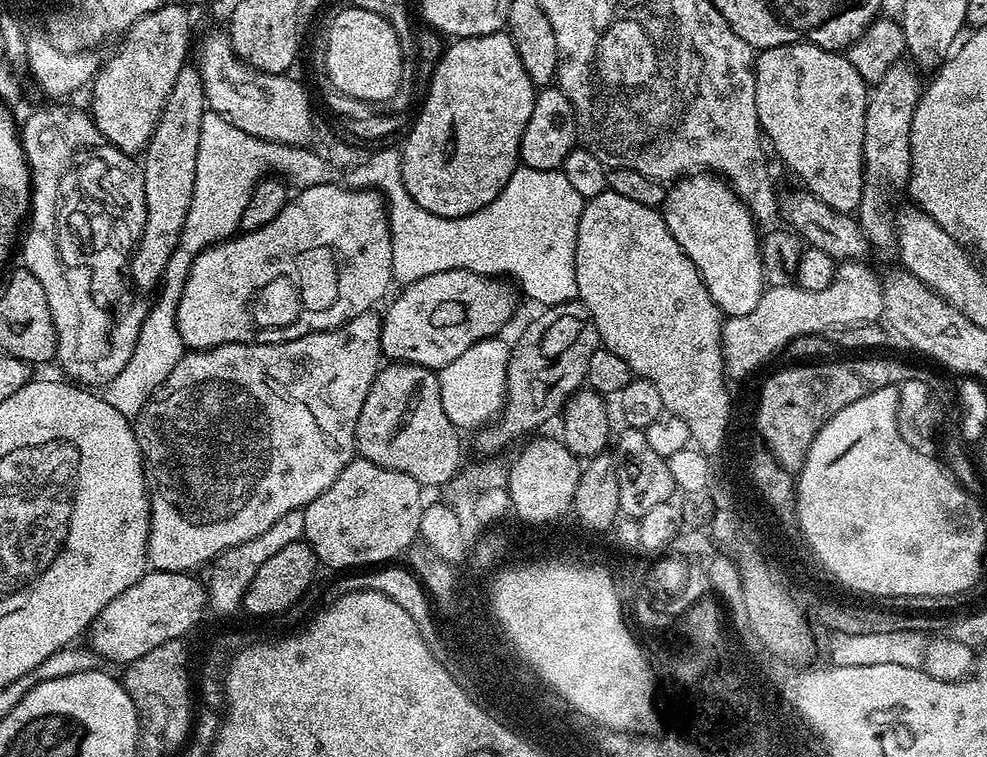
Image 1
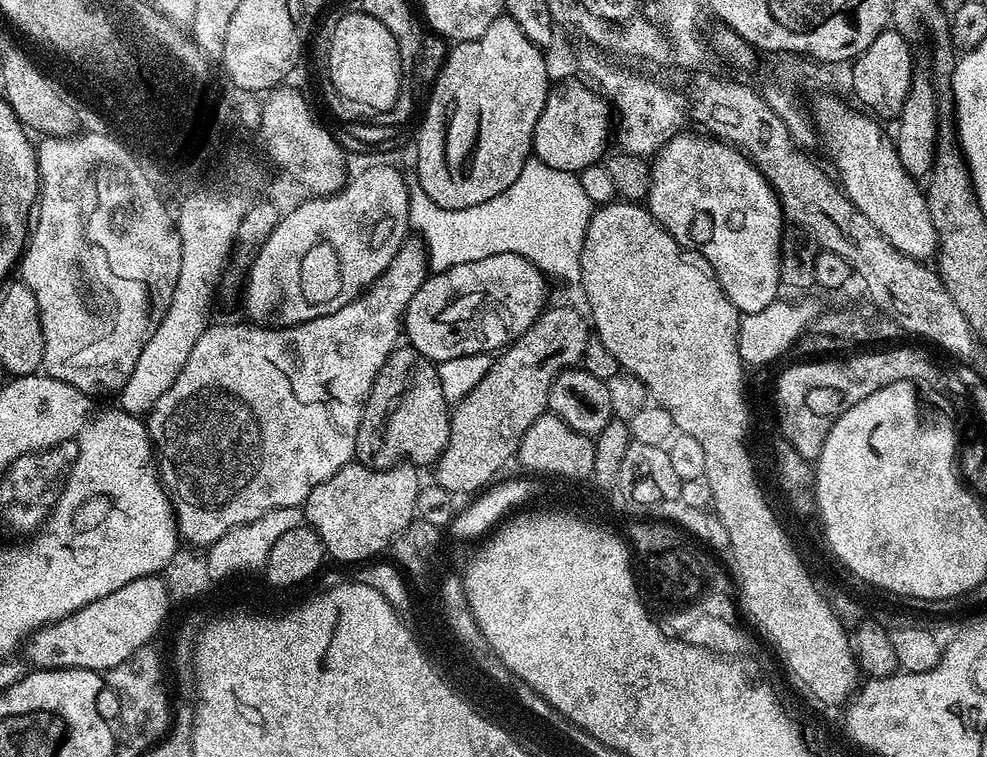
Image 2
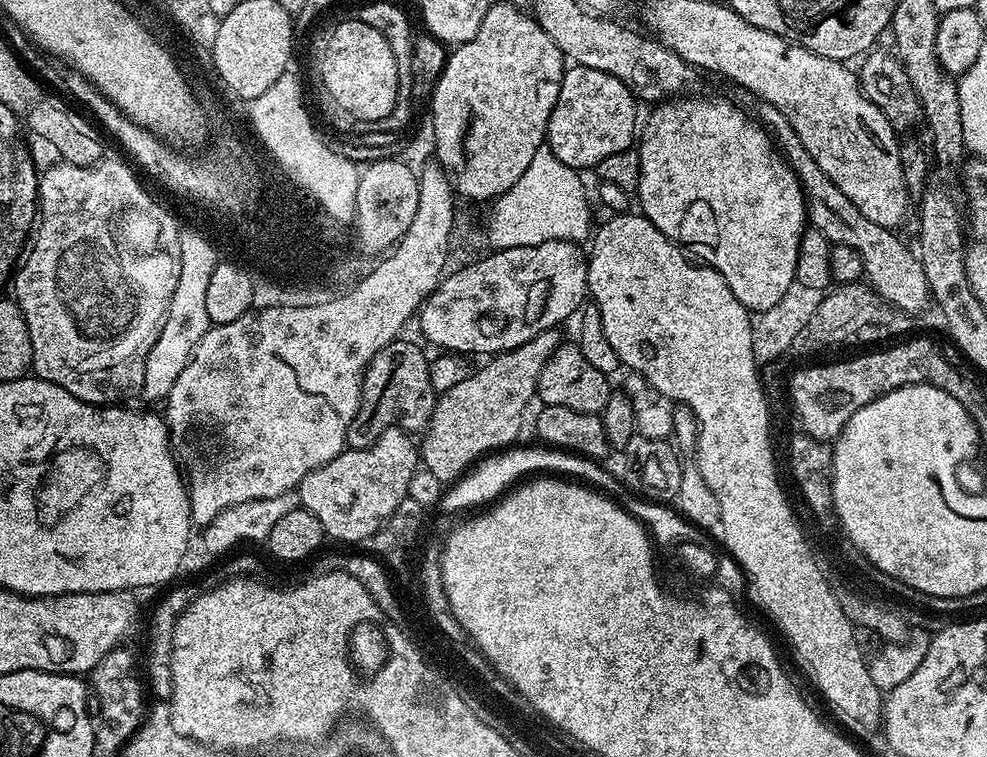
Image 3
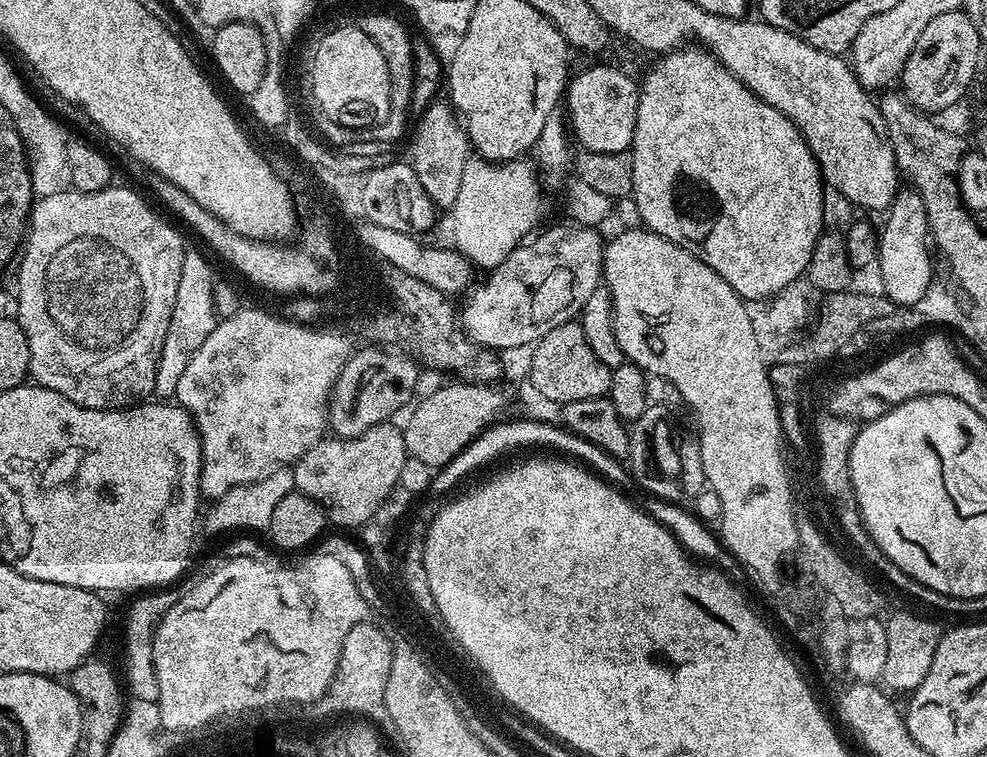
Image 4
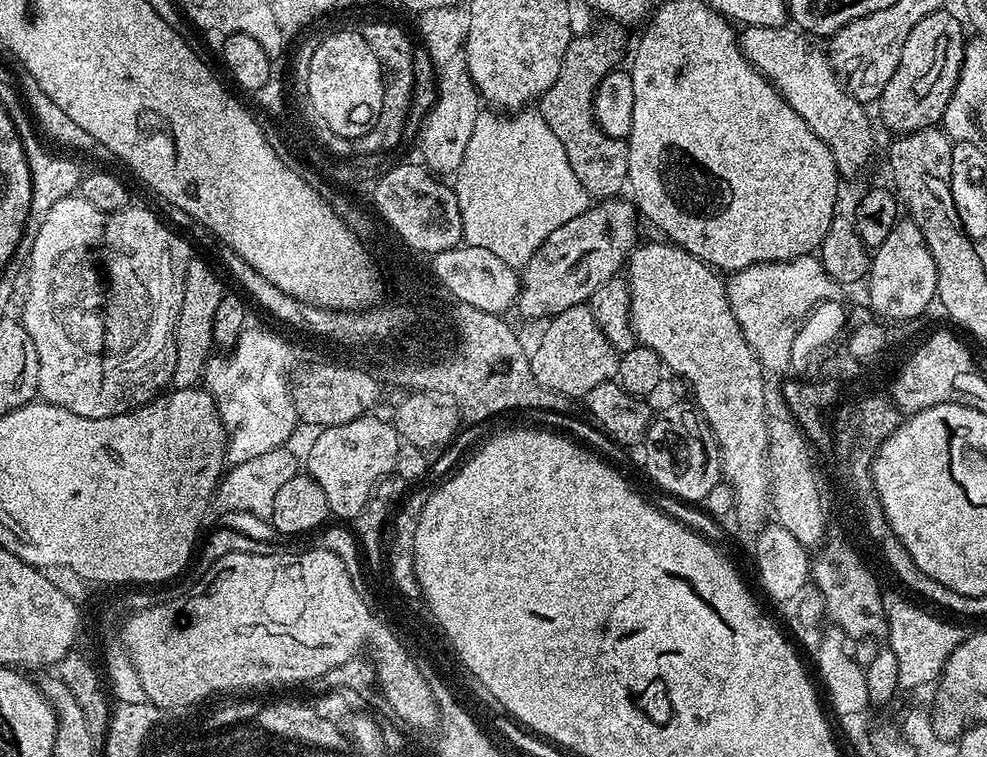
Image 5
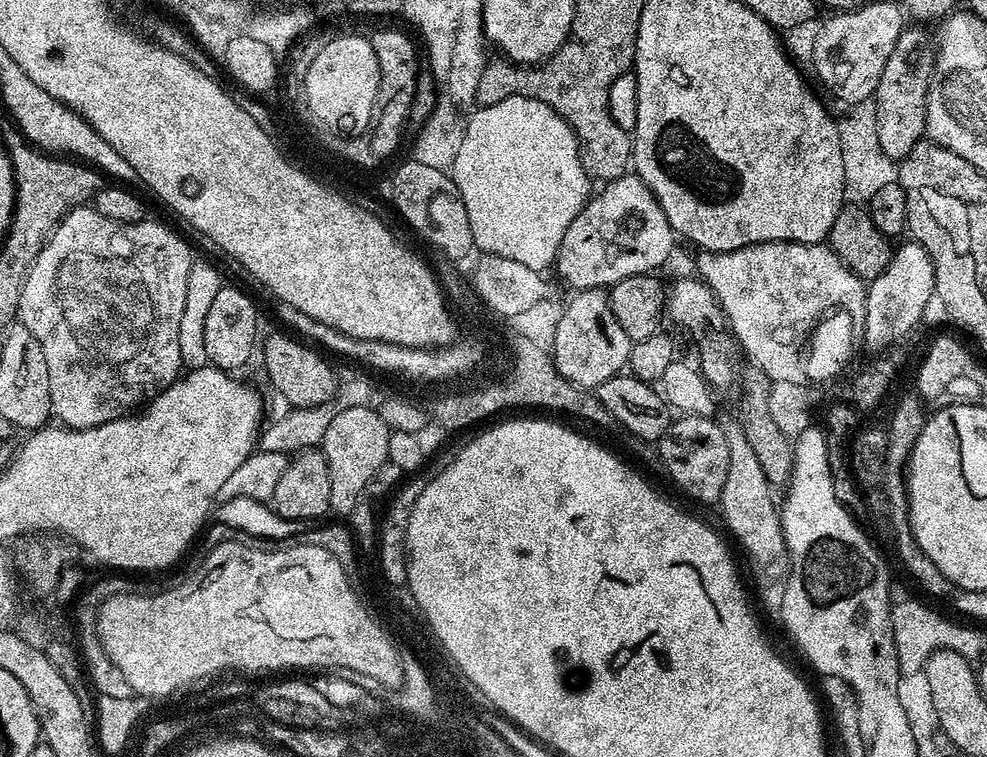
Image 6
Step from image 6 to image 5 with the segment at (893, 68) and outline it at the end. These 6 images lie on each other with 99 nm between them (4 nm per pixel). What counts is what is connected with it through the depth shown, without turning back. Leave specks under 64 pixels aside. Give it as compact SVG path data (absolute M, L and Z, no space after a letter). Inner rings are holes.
M939 10L927 14L926 18L922 18L914 26L902 48L898 68L881 92L878 101L880 120L892 134L934 128L943 121L946 106L954 94L954 86L960 77L966 43L965 25L961 17L946 11Z

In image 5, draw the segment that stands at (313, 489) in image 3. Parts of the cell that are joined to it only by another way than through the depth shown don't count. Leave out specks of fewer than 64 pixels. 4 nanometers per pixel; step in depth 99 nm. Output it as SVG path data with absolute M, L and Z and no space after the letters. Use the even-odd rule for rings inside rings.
M376 414L321 428L315 434L317 436L308 448L307 475L312 476L318 486L322 486L329 513L347 520L344 522L352 522L377 491L380 480L395 473L401 438L394 425L387 419L379 420Z

